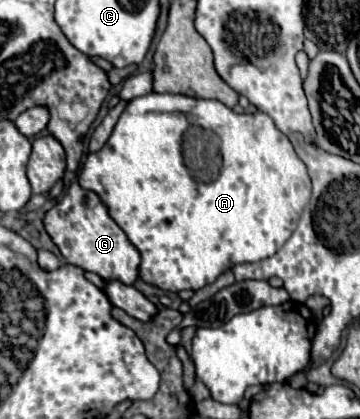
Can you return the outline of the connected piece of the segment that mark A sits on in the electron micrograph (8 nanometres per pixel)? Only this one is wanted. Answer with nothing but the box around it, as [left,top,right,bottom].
[79,91,311,293]

